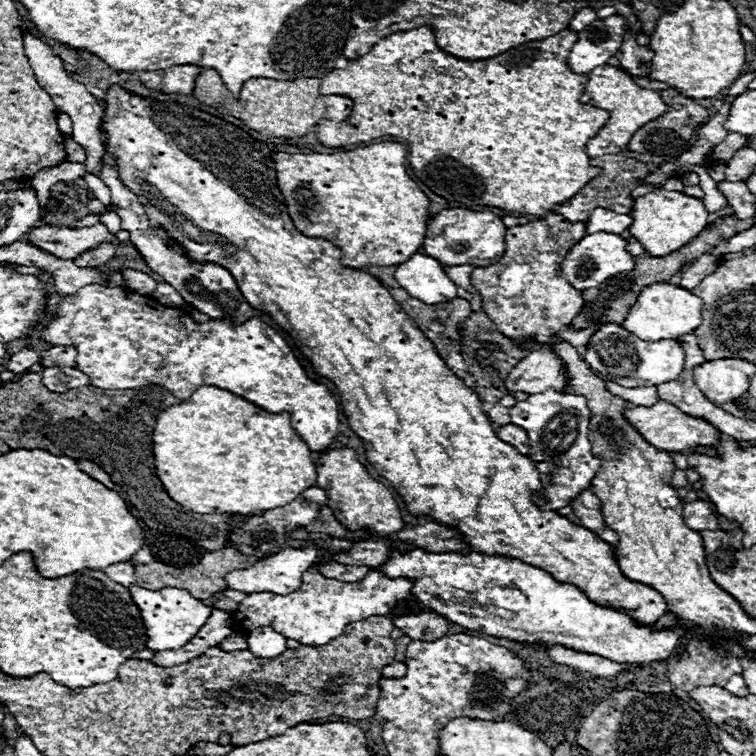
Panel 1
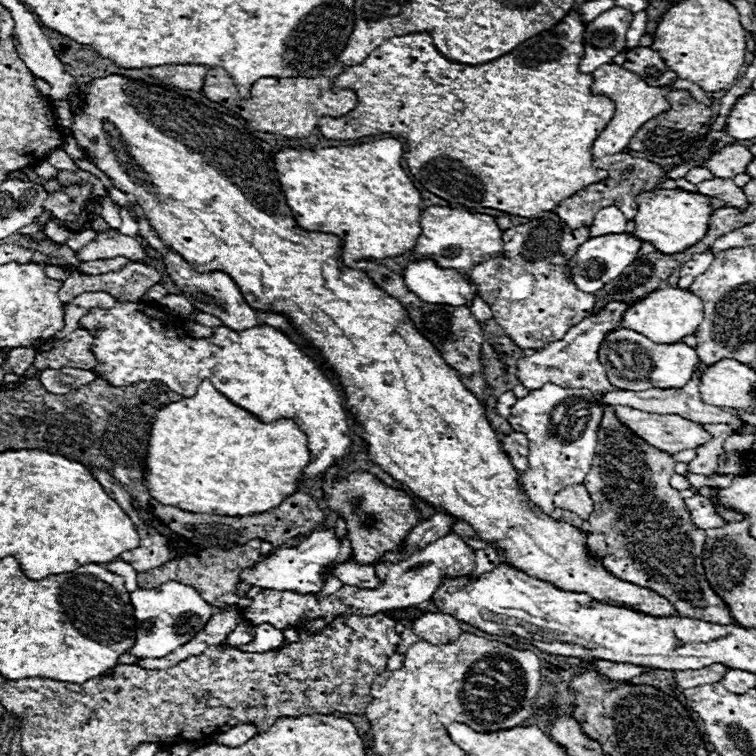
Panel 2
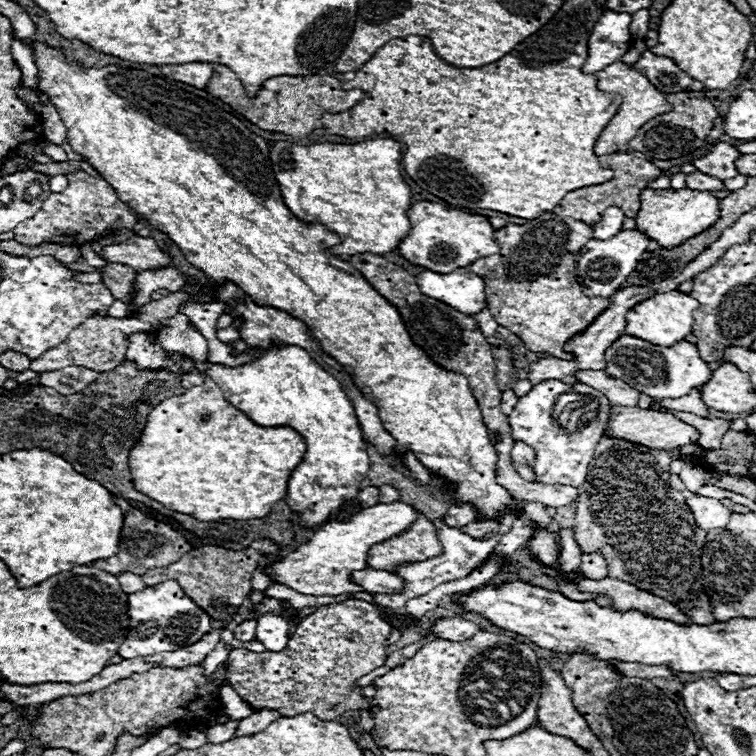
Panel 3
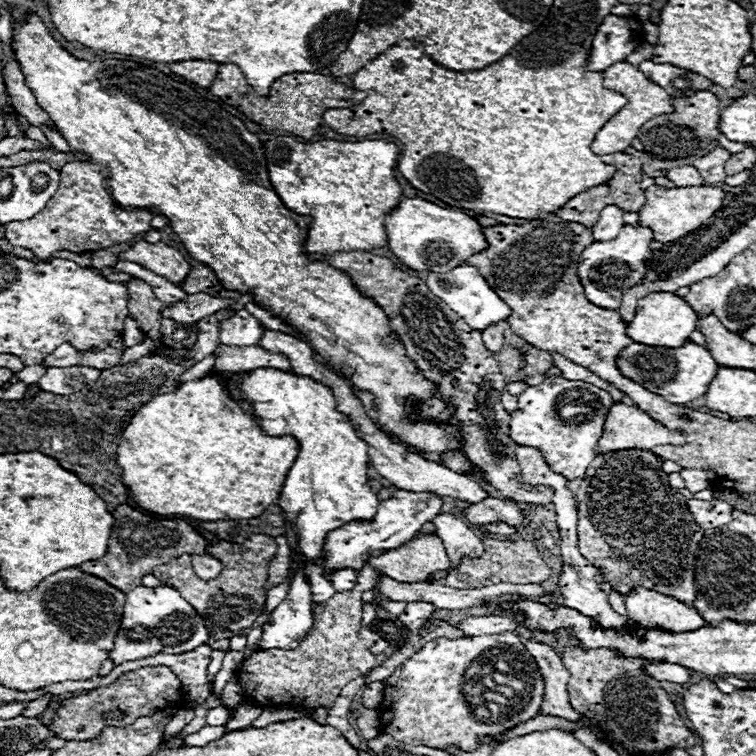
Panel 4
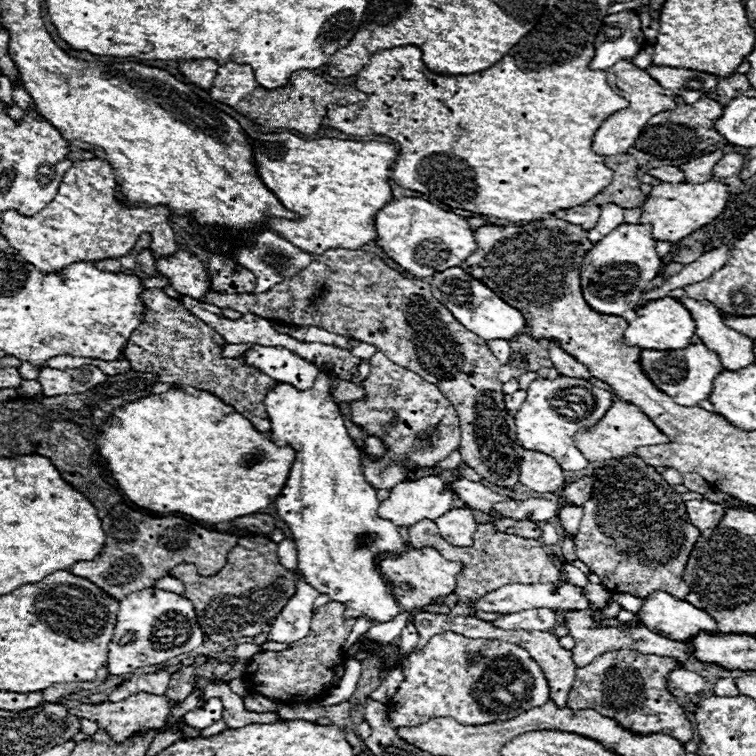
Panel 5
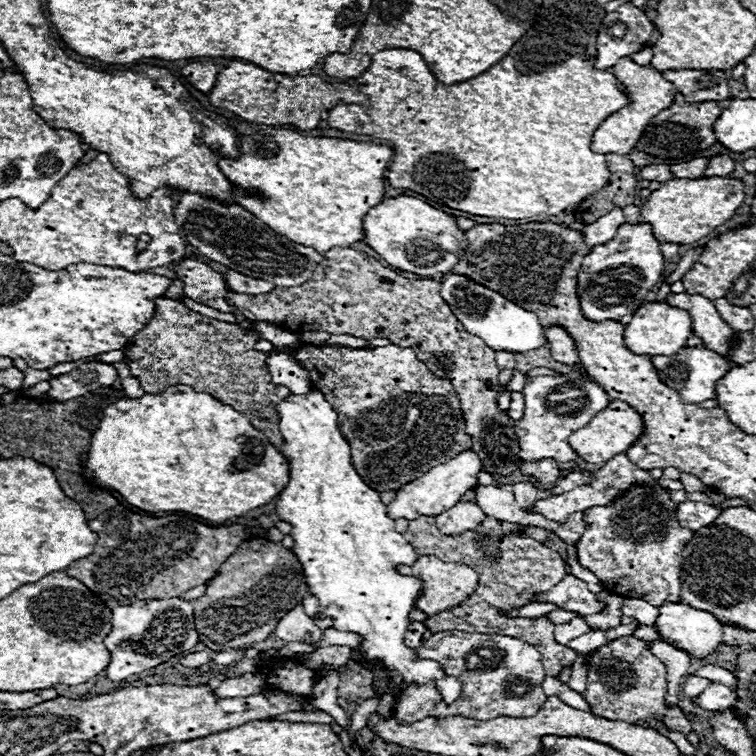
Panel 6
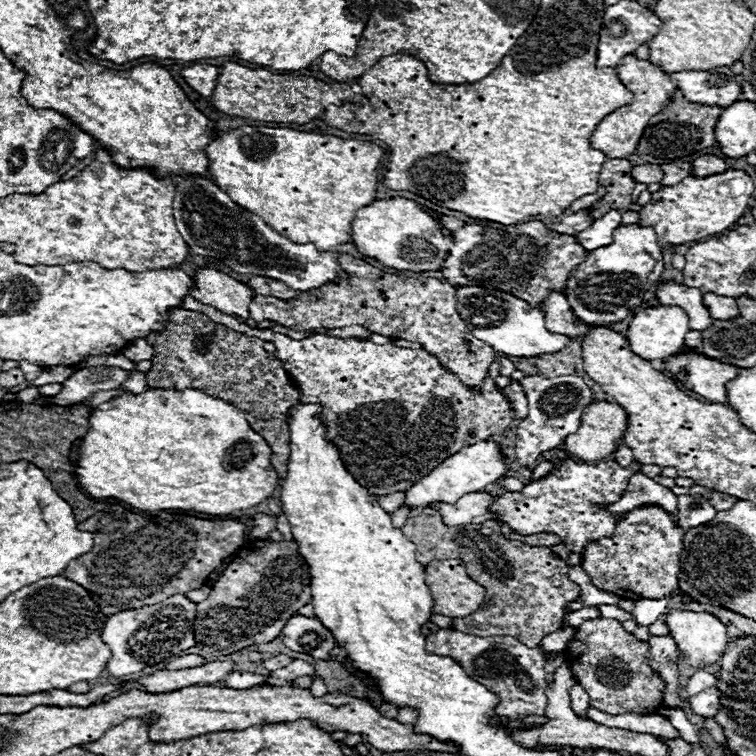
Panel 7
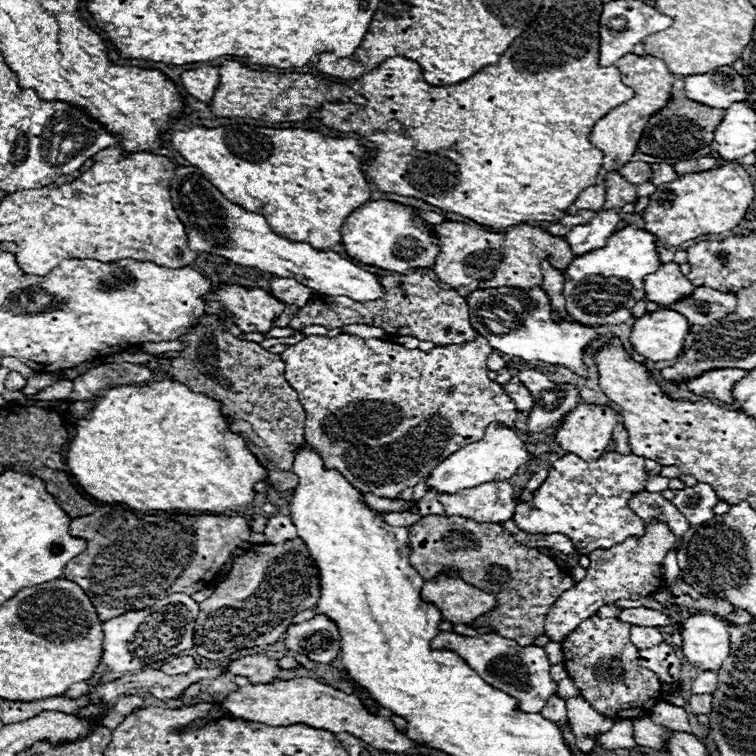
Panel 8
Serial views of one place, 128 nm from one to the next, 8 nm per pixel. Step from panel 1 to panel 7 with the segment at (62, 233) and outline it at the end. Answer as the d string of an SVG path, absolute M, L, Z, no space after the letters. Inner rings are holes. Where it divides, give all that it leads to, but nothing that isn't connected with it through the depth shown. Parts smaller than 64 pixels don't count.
M198 268L192 280L194 286L190 296L198 302L208 304L224 314L236 316L236 320L240 322L246 322L250 318L248 302L252 300L254 292L246 284L212 268Z

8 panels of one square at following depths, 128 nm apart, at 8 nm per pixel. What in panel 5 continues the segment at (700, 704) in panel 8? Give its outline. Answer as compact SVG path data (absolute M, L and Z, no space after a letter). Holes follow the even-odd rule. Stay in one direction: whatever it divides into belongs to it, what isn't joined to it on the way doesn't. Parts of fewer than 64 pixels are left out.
M720 678L720 680L716 680L712 692L716 696L738 696L740 694L736 684L734 684L734 678Z

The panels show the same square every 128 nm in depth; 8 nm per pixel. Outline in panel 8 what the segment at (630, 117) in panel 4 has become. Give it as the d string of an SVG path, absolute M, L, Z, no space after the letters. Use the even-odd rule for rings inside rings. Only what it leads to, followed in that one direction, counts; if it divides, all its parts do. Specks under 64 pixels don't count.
M626 54L624 58L620 58L616 62L616 68L622 74L622 80L626 82L626 86L632 86L634 90L634 98L628 100L626 104L610 110L604 118L600 118L592 132L590 132L590 142L604 152L604 160L602 160L602 172L620 168L624 164L628 164L636 152L638 140L646 128L646 122L652 114L656 114L656 110L662 110L662 106L670 100L670 90L672 84L676 82L676 76L668 72L668 66L654 58L654 56L636 56L636 54Z

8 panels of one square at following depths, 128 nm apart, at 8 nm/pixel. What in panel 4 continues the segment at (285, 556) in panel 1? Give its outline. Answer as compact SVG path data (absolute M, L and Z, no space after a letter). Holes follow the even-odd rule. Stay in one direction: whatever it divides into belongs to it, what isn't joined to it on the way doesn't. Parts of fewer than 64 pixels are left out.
M394 490L392 498L380 502L376 516L372 520L348 522L348 524L340 526L340 530L332 530L332 534L326 534L322 556L316 562L306 560L306 566L304 566L304 574L306 574L306 580L308 580L310 590L312 590L312 600L326 602L328 598L332 598L334 586L330 582L330 574L334 570L352 568L352 570L360 572L364 568L368 556L374 550L390 550L390 548L396 548L396 546L408 542L420 530L420 526L424 522L430 522L436 514L440 514L440 506L442 506L440 496L436 496L432 492Z

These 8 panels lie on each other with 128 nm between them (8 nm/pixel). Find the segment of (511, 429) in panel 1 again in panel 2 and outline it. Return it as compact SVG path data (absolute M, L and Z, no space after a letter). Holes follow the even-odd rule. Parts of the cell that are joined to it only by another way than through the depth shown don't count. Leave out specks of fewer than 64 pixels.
M512 430L500 442L502 442L506 454L510 456L510 462L518 470L518 474L524 474L526 468L528 468L528 458L526 458L528 456L528 440L526 440L526 434L520 434L520 432Z

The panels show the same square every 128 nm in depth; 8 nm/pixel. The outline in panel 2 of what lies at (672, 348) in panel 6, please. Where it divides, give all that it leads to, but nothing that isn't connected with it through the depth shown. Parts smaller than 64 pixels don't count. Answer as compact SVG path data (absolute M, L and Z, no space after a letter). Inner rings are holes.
M660 288L654 290L650 294L646 294L646 298L642 298L640 302L632 304L624 316L622 316L622 326L628 330L634 330L638 334L644 334L646 338L650 338L656 344L674 344L680 342L684 336L690 336L696 332L696 328L702 322L702 300L682 288Z

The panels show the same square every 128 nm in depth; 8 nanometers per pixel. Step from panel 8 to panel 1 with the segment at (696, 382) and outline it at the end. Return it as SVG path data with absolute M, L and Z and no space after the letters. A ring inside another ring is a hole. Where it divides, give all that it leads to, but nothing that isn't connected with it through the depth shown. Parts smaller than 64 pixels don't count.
M604 324L592 334L584 360L606 380L626 388L658 386L662 382L676 380L684 370L684 350L678 342L644 342L618 324Z

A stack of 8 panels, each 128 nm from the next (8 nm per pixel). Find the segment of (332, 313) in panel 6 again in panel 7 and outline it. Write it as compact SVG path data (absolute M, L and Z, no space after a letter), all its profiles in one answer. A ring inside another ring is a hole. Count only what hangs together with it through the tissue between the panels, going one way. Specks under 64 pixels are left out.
M338 254L338 264L348 272L348 280L342 282L326 282L324 286L316 288L316 290L304 290L298 292L296 298L290 298L288 302L280 300L280 298L272 298L272 296L254 296L250 306L250 318L256 322L262 320L270 320L270 322L278 322L290 330L302 332L302 330L314 330L314 328L346 328L346 326L364 326L366 330L374 332L374 334L382 334L388 338L398 338L398 340L408 340L408 342L418 342L422 344L424 350L428 350L430 354L436 354L440 358L440 362L444 362L444 366L448 370L452 370L466 386L470 386L472 390L480 392L480 386L484 382L484 378L488 376L488 368L490 364L496 360L496 352L480 342L478 338L474 338L470 334L470 330L466 328L464 320L460 318L460 314L456 312L456 300L454 300L454 292L456 288L448 282L440 282L436 278L400 278L396 274L388 274L382 272L380 268L352 258L350 254Z

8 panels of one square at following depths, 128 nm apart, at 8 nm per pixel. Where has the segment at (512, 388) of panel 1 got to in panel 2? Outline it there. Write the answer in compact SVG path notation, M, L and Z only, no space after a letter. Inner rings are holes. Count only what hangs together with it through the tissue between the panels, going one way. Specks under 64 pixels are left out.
M610 302L598 316L590 316L584 322L572 326L572 330L568 330L568 334L564 334L564 338L560 342L550 342L548 346L536 350L536 354L520 358L518 366L516 366L516 370L518 370L516 376L518 376L520 384L528 390L538 390L546 382L552 382L552 384L558 384L564 388L588 388L594 394L620 390L608 382L606 370L598 362L598 348L600 348L600 340L604 340L604 336L610 330L616 330L620 326L622 314L626 312L626 308L628 308L628 304L624 304L624 302Z

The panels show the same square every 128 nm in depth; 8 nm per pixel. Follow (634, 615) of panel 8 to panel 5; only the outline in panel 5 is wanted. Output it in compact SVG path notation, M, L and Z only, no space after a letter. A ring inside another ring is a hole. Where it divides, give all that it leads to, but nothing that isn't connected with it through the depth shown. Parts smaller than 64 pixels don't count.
M508 584L500 590L484 594L472 603L476 610L510 614L530 608L552 608L552 610L580 610L588 608L582 590L572 584Z

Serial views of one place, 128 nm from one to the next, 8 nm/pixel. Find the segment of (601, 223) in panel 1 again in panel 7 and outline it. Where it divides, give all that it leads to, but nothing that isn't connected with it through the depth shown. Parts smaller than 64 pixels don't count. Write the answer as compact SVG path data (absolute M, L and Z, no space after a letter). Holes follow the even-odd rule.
M610 210L608 214L604 214L602 218L594 220L590 228L582 230L576 234L576 240L590 252L590 250L596 250L600 246L608 246L612 242L612 234L614 230L622 224L622 218L620 218L620 212L616 210Z

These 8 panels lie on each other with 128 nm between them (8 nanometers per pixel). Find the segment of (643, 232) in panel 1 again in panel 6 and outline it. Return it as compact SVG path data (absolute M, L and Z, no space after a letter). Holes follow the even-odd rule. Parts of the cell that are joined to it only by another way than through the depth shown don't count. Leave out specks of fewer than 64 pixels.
M700 178L700 180L668 180L662 182L658 190L640 208L638 222L652 226L654 236L660 242L672 244L692 244L708 234L712 234L720 224L734 216L736 208L744 202L744 184L736 178Z

